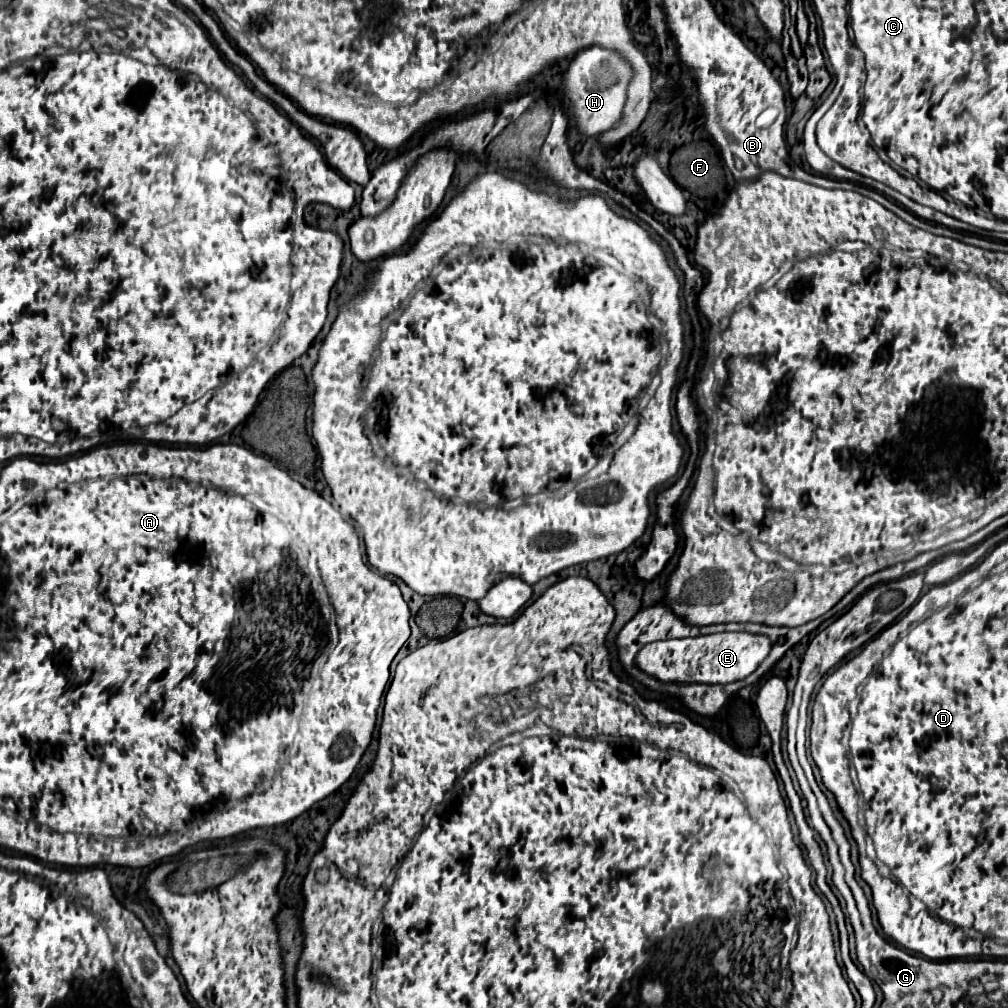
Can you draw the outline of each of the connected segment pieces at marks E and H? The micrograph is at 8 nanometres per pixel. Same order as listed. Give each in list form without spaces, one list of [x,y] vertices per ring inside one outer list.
[[[714,633],[692,639],[670,639],[644,645],[634,663],[640,671],[662,683],[702,683],[702,685],[726,685],[746,679],[768,657],[772,641],[764,635],[752,633]]]
[[[590,47],[568,63],[566,75],[562,77],[560,93],[572,107],[572,121],[580,135],[584,137],[598,135],[610,129],[622,117],[622,107],[626,101],[626,87],[630,77],[632,71],[628,63],[616,53],[600,47]]]

